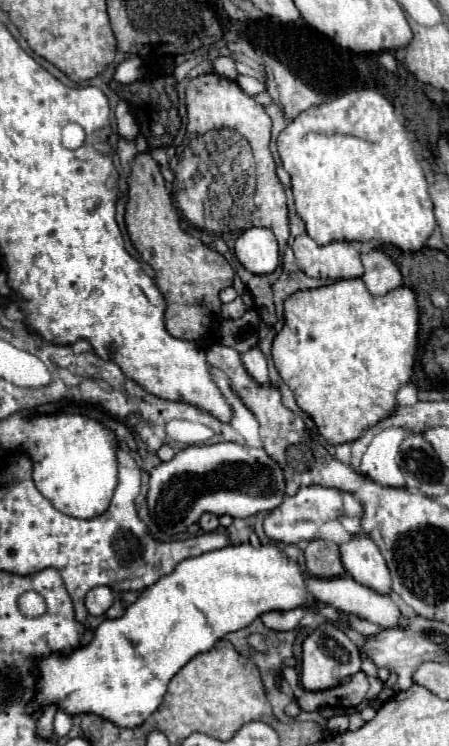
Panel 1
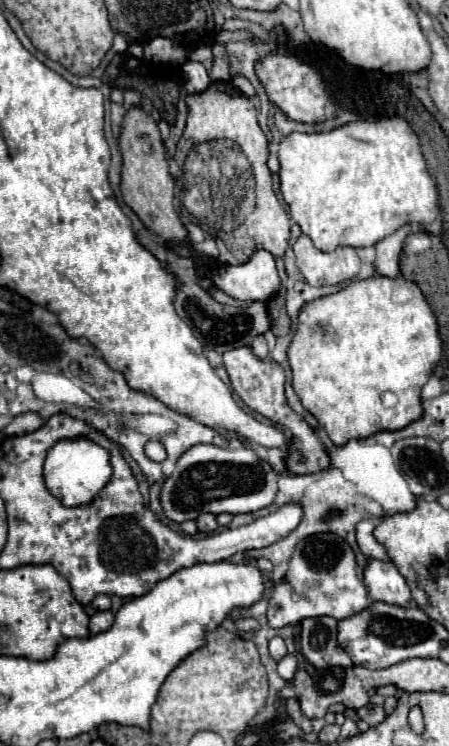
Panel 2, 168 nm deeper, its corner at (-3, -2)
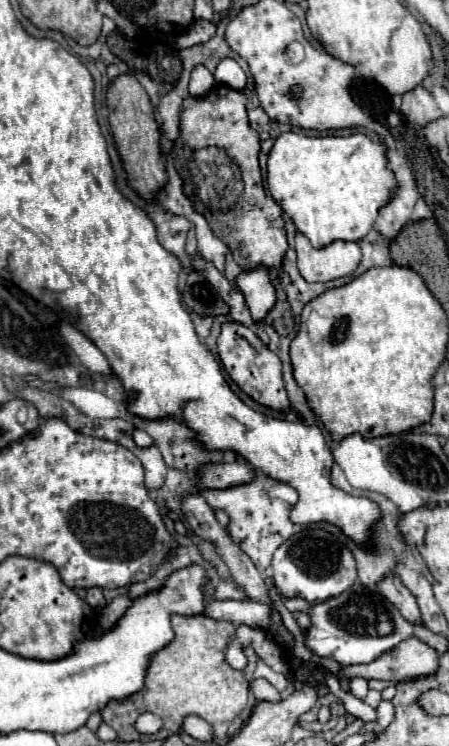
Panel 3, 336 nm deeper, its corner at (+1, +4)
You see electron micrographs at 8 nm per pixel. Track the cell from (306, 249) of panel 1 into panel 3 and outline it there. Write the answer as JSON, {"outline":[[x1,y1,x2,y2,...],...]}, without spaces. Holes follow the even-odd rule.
{"outline":[[303,233,295,235,297,267,305,281,331,281,351,275,361,261,359,243,333,241,323,249,311,247]]}

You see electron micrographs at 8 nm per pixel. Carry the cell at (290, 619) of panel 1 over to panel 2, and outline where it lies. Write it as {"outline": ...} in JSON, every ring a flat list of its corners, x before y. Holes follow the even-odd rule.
{"outline":[[319,533,297,543,285,577,273,587,273,595,267,607,267,621,271,629,279,629,285,625,295,625,305,617,329,615,343,619,345,615,363,611,367,605,367,589,357,571,353,549,337,535]]}

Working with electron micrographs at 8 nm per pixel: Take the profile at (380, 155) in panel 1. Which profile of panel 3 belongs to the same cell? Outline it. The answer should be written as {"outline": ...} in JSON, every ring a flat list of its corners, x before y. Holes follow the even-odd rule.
{"outline":[[281,133,269,153,267,187,315,249,333,241,361,241,373,229,379,209,391,201,397,189,387,151,383,141,365,133,347,137]]}

